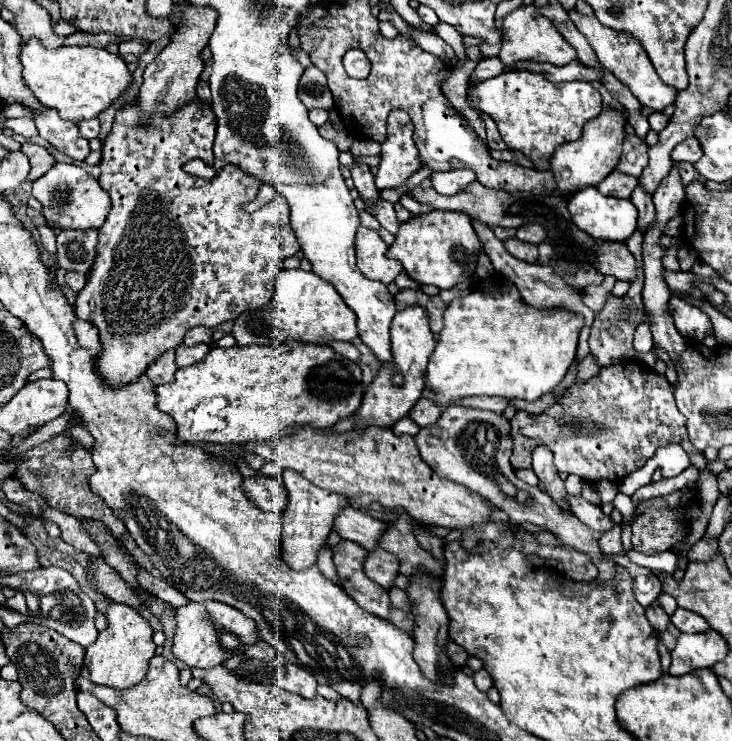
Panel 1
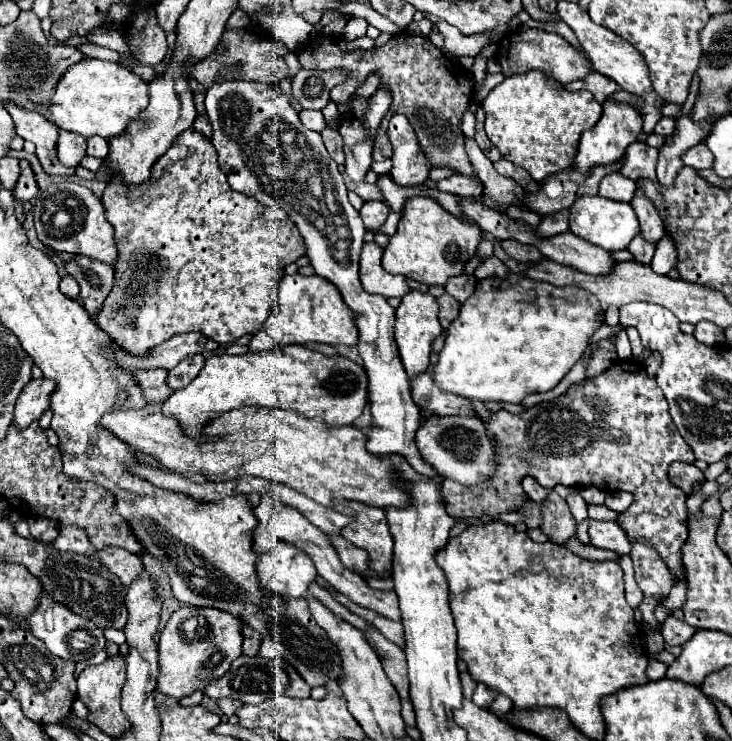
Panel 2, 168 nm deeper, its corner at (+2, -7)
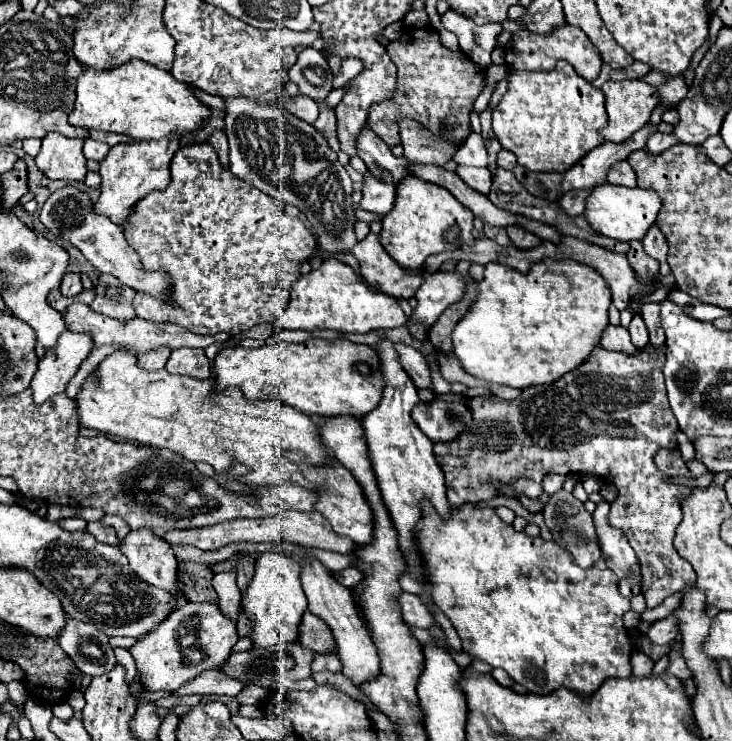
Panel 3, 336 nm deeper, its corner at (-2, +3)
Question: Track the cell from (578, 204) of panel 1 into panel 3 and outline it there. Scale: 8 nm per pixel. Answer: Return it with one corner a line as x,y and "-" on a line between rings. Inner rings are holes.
602,184
602,186
596,186
590,192
590,196
586,198
584,218
590,222
594,232
614,238
614,240
620,240
620,242
630,242
630,240
644,238
648,228
654,224
660,206
662,206
662,202
660,202
658,194
654,194
652,190

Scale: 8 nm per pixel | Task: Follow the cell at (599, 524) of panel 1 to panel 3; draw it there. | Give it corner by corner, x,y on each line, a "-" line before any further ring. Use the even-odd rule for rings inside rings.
600,502
592,514
594,524
596,524
596,534
598,534
598,542
600,548
604,552
604,556
608,558
608,566
610,570
614,570
614,574
618,578
630,576
630,574
638,574
638,558
628,542
628,538
620,532
614,530
608,522
610,516
610,504
608,502

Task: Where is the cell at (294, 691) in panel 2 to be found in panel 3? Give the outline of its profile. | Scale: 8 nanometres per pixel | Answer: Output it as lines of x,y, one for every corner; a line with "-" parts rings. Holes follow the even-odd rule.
290,642
290,644
294,644
294,646
290,646
290,652
296,658
296,666
286,672
286,678
288,680
304,680
302,674
306,674
306,678
312,676
310,662
314,660
314,652
310,652
304,646
300,646
300,642

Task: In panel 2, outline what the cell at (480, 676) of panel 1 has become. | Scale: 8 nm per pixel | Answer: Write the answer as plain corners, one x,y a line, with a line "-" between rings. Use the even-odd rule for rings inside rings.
478,684
476,690
474,690
474,696
472,696
472,702
476,706
482,706
482,708
490,708
490,704
496,700
498,692
496,690
490,690
486,684

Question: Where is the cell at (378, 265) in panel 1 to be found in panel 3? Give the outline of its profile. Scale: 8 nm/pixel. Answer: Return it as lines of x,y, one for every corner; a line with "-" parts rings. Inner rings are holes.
368,234
362,242
358,242
352,248
352,254
360,262
360,270
364,280
382,290
384,294
390,296
400,296
400,298
412,298
414,292
420,288
424,278
410,276
402,266
398,266
388,252
382,248
380,238
376,234

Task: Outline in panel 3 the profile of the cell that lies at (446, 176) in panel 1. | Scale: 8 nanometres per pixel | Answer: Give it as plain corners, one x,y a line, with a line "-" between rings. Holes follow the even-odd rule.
458,166
456,174
474,190
488,194
492,186
492,174
488,168
472,168
472,166

